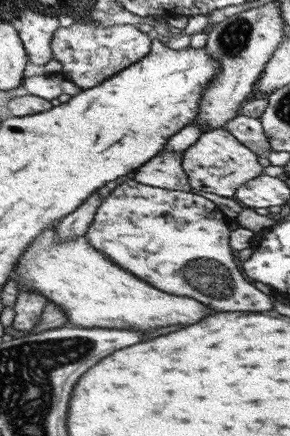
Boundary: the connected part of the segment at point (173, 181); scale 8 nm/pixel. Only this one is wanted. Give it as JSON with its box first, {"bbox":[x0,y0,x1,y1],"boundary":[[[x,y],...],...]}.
{"bbox":[132,150,192,193],"boundary":[[[162,150],[137,168],[137,171],[132,174],[133,180],[146,186],[192,193],[192,188],[187,183],[186,174],[180,164],[182,154],[182,152],[176,154],[176,152]]]}

